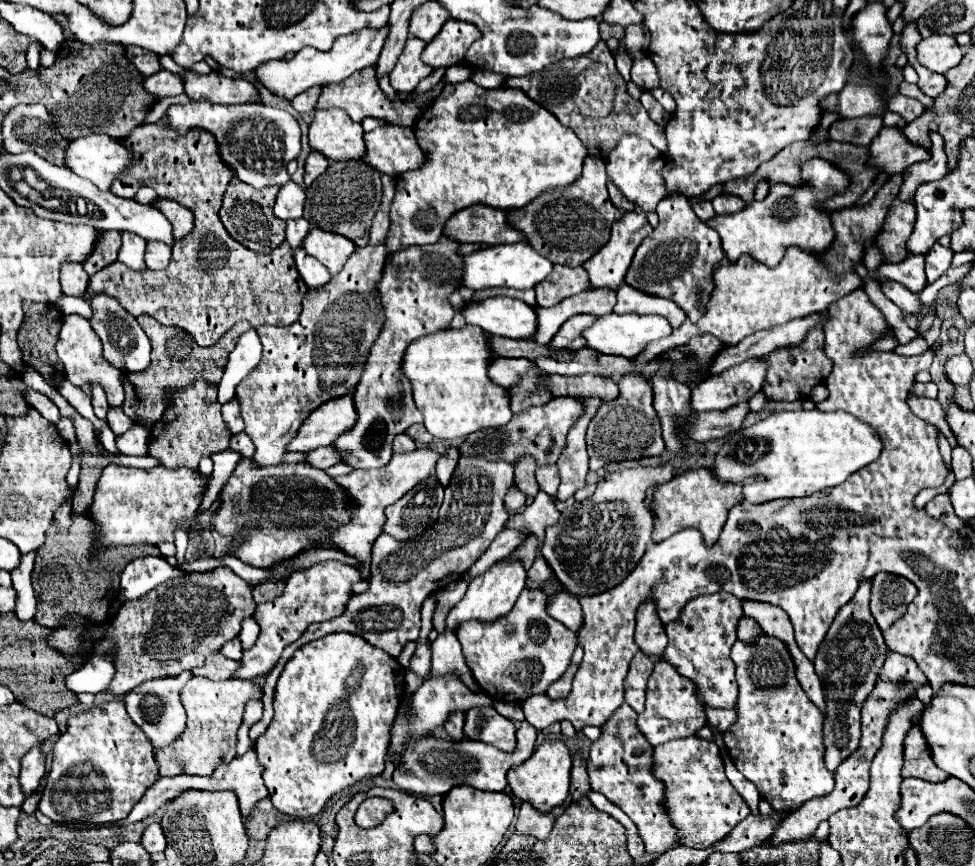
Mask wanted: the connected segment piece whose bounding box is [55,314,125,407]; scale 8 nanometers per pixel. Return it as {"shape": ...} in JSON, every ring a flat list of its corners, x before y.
{"shape":[[77,314,65,316,63,318,63,328,61,328,61,334,59,334,59,342,57,342,55,348,57,348,59,360,65,366,65,378,69,382,73,382,75,386,99,382,105,388,105,392,107,392,107,400,110,407,117,407,123,404,125,399,123,372,113,368,113,366,109,366,109,362,103,358,101,340,93,332,89,320,85,320,83,316,77,316]]}

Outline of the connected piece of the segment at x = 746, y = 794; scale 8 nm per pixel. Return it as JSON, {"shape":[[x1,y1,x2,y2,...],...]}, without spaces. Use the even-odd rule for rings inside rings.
{"shape":[[722,753,725,774,729,778,729,782,733,784,733,788,743,796,743,800,749,804,752,814,758,814,759,809,759,792,755,788,755,784,751,784,745,776,743,776,736,768,733,760,727,753]]}

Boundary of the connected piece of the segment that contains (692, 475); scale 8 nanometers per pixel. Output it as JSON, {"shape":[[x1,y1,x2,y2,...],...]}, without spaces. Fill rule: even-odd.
{"shape":[[707,468,687,470,681,476,675,476,663,486,657,486,653,492,653,500,649,504,653,512,653,532,651,540,661,542,675,532,685,528,695,528,703,536,705,546,713,546,719,538,719,532,727,520,727,512,741,502,743,484,721,484,713,480,713,474]]}

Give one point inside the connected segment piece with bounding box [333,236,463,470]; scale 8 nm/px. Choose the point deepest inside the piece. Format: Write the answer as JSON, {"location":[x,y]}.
{"location":[417,282]}

